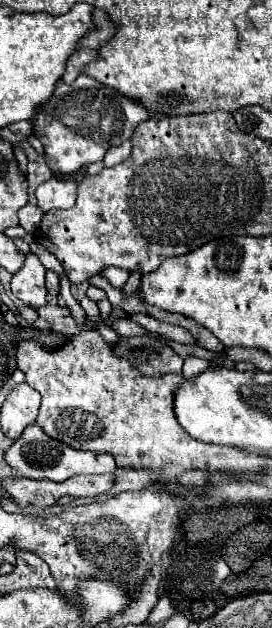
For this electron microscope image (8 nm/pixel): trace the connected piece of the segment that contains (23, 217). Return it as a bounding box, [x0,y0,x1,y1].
[19,204,43,234]

